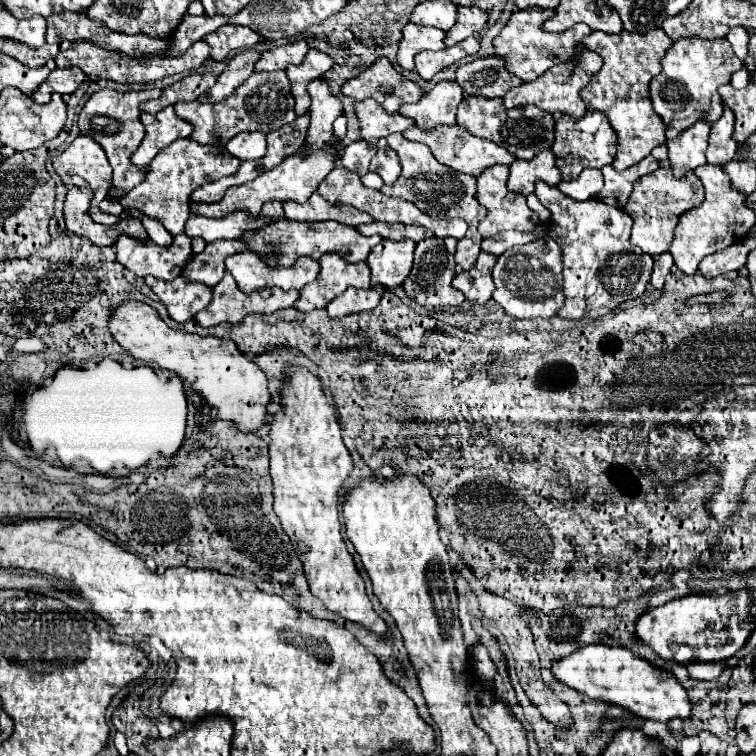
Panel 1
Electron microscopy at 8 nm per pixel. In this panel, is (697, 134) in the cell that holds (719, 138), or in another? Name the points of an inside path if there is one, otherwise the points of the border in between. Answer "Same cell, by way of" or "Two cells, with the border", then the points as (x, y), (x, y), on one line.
Two cells, with the border (707, 163), (706, 151), (708, 148), (708, 137), (710, 134), (712, 123)

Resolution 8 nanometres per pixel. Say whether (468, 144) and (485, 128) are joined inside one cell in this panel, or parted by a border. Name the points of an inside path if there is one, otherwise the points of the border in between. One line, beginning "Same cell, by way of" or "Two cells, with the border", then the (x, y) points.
Two cells, with the border (456, 123), (463, 125), (471, 134), (479, 138), (492, 140), (495, 144), (507, 148), (511, 154), (515, 155), (516, 159)

